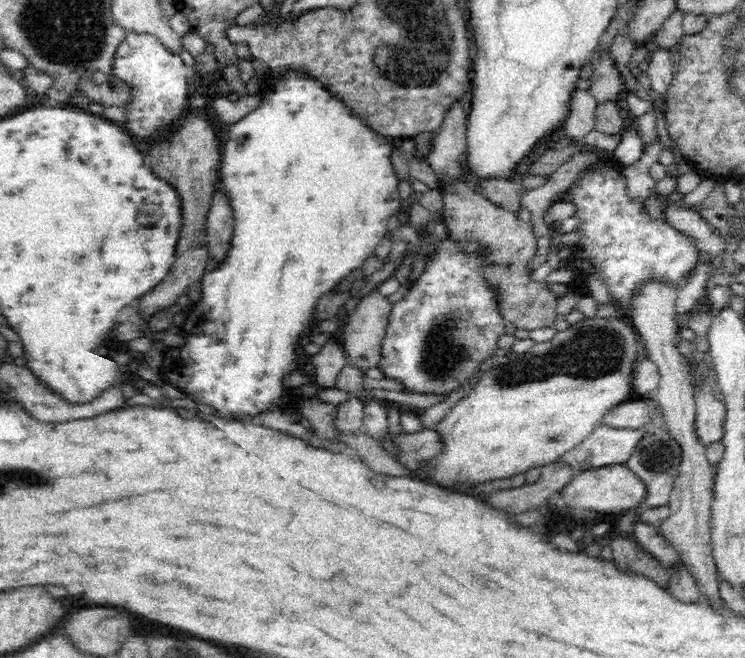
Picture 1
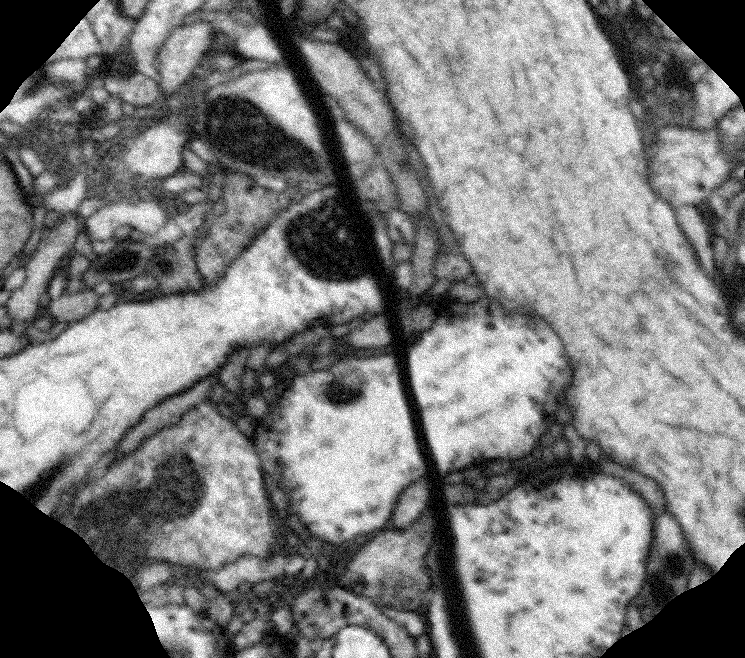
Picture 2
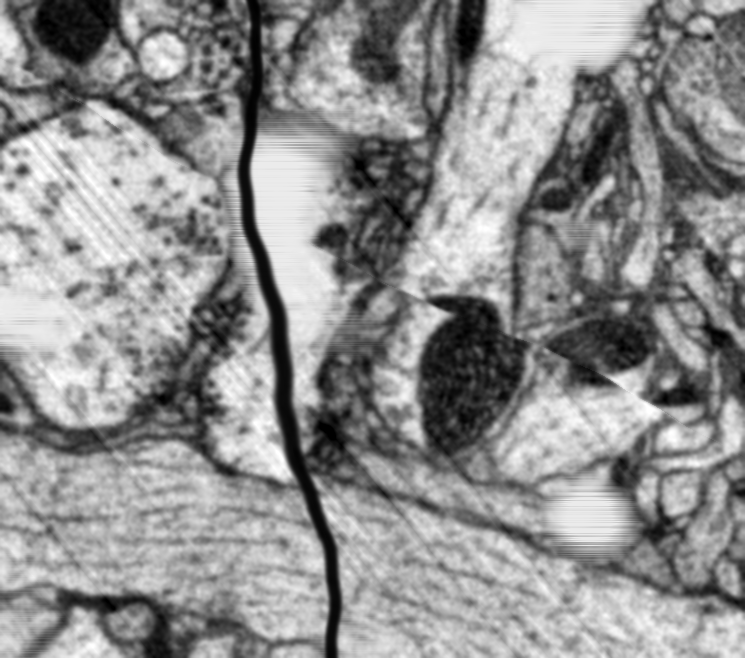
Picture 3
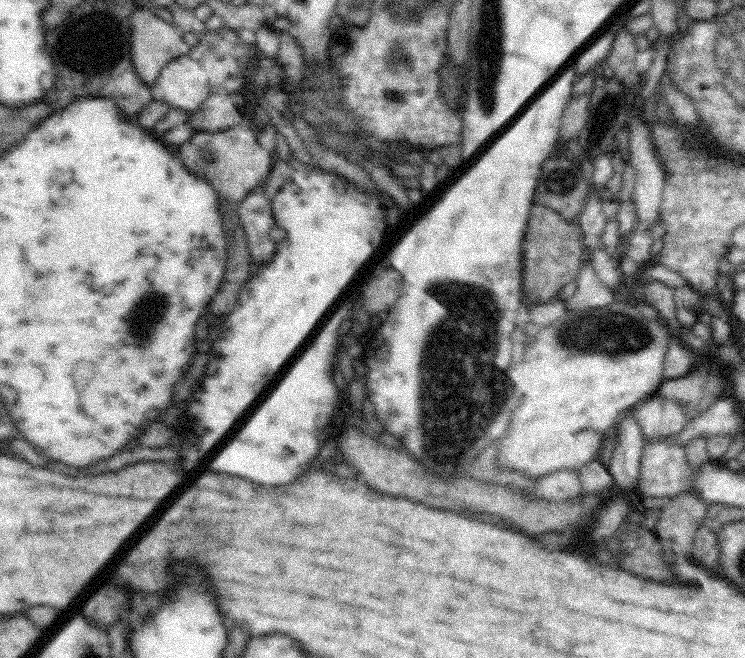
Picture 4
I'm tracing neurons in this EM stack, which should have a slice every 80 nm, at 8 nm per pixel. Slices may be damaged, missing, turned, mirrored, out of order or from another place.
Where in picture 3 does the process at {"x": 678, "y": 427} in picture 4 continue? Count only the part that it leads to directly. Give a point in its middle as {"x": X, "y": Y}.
{"x": 684, "y": 436}

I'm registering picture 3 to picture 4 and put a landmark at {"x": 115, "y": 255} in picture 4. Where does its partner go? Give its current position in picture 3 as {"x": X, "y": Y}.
{"x": 119, "y": 238}

